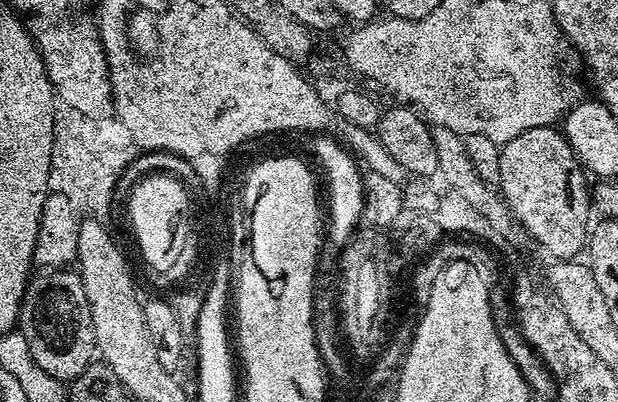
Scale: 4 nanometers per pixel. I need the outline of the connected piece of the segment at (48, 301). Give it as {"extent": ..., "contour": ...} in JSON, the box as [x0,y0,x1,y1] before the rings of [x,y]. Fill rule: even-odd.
{"extent":[18,270,98,382],"contour":[[[48,270],[36,275],[29,279],[28,288],[24,291],[24,300],[20,304],[18,331],[26,338],[30,346],[30,354],[34,354],[34,362],[38,362],[38,366],[42,366],[46,374],[71,382],[79,378],[98,356],[94,322],[90,318],[90,302],[86,302],[86,290],[75,271]]]}

